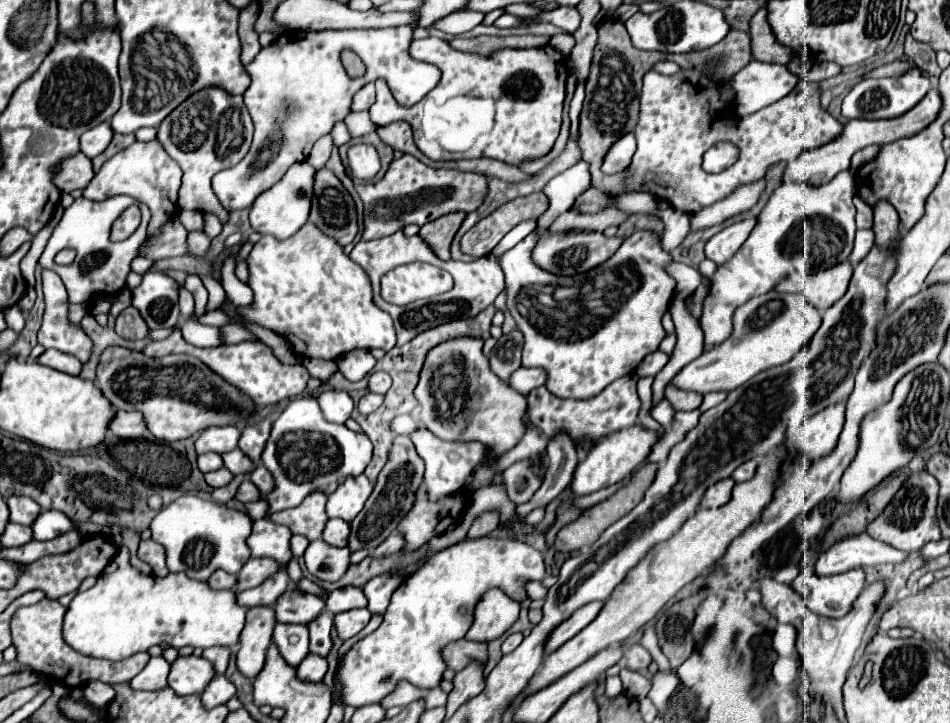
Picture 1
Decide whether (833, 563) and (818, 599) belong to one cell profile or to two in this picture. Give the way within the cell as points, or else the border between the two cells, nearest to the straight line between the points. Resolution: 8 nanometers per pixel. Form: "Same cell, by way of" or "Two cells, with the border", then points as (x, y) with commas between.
Two cells, with the border (813, 565), (815, 568), (815, 572), (819, 576), (844, 574), (845, 572), (851, 571), (852, 569), (863, 568)

